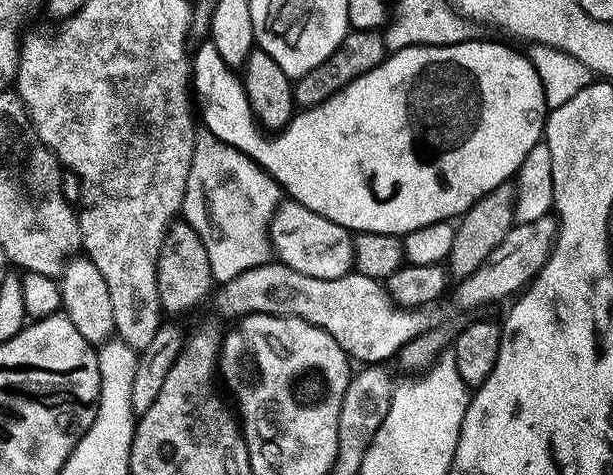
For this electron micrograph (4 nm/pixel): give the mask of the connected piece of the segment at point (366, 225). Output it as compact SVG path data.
M475 37L465 43L453 43L447 47L409 47L387 54L384 62L376 65L376 69L356 77L356 81L344 85L340 93L328 97L328 101L299 110L290 120L290 124L277 133L267 133L260 126L258 118L248 105L241 78L227 67L216 45L210 41L199 43L202 44L199 45L198 52L193 52L192 55L192 91L196 96L201 126L220 141L240 149L240 153L260 164L291 200L307 206L313 212L326 217L328 221L336 221L336 225L344 225L351 233L388 233L405 237L412 229L420 229L424 225L457 220L473 203L480 201L480 197L496 189L496 185L513 180L517 176L524 157L528 157L528 153L543 138L546 130L548 108L544 89L529 58L523 52L521 55L502 43L485 43L481 37Z

